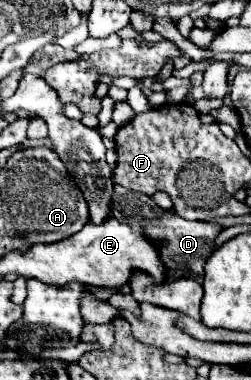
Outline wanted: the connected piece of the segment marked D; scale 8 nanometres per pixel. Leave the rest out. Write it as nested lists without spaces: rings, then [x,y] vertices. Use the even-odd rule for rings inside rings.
[[[114,183],[114,197],[112,197],[112,205],[110,205],[110,215],[114,219],[118,219],[118,221],[128,223],[134,231],[146,233],[154,243],[158,243],[160,249],[162,249],[164,263],[166,263],[168,269],[188,267],[190,273],[194,273],[194,275],[202,275],[204,261],[210,257],[214,239],[222,231],[222,227],[220,225],[214,225],[214,223],[186,221],[186,219],[182,219],[178,215],[170,215],[164,209],[160,209],[152,201],[152,197],[148,197],[144,193],[128,191],[128,189],[120,187],[118,183]]]

